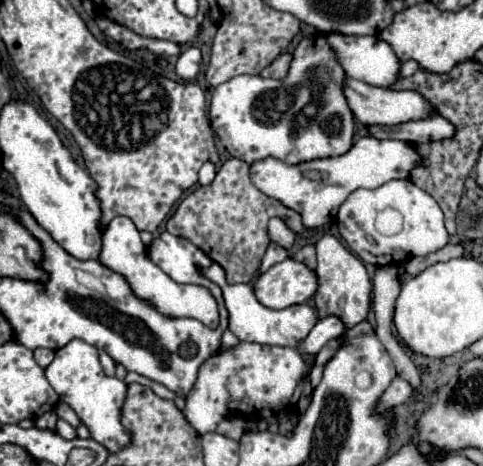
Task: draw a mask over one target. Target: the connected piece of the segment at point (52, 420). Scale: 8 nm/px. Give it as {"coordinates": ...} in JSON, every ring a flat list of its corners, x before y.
{"coordinates":[[48,411,48,413,44,413,42,417,38,417,36,421,34,421,34,425,38,427,38,429,56,429,56,421,58,421,58,415,54,413,54,411]]}

